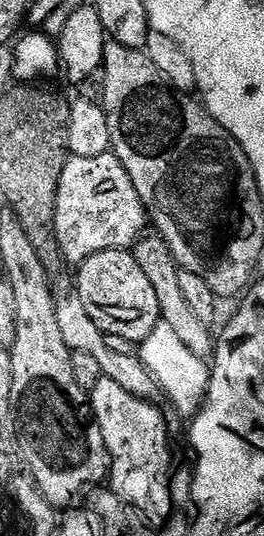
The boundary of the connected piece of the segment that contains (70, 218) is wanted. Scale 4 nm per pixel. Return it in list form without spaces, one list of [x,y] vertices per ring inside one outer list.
[[[113,152],[95,158],[71,156],[67,160],[54,217],[54,232],[67,263],[80,264],[96,252],[133,247],[147,233],[146,226],[148,230],[148,215],[140,192],[136,192],[132,176],[128,176]]]

